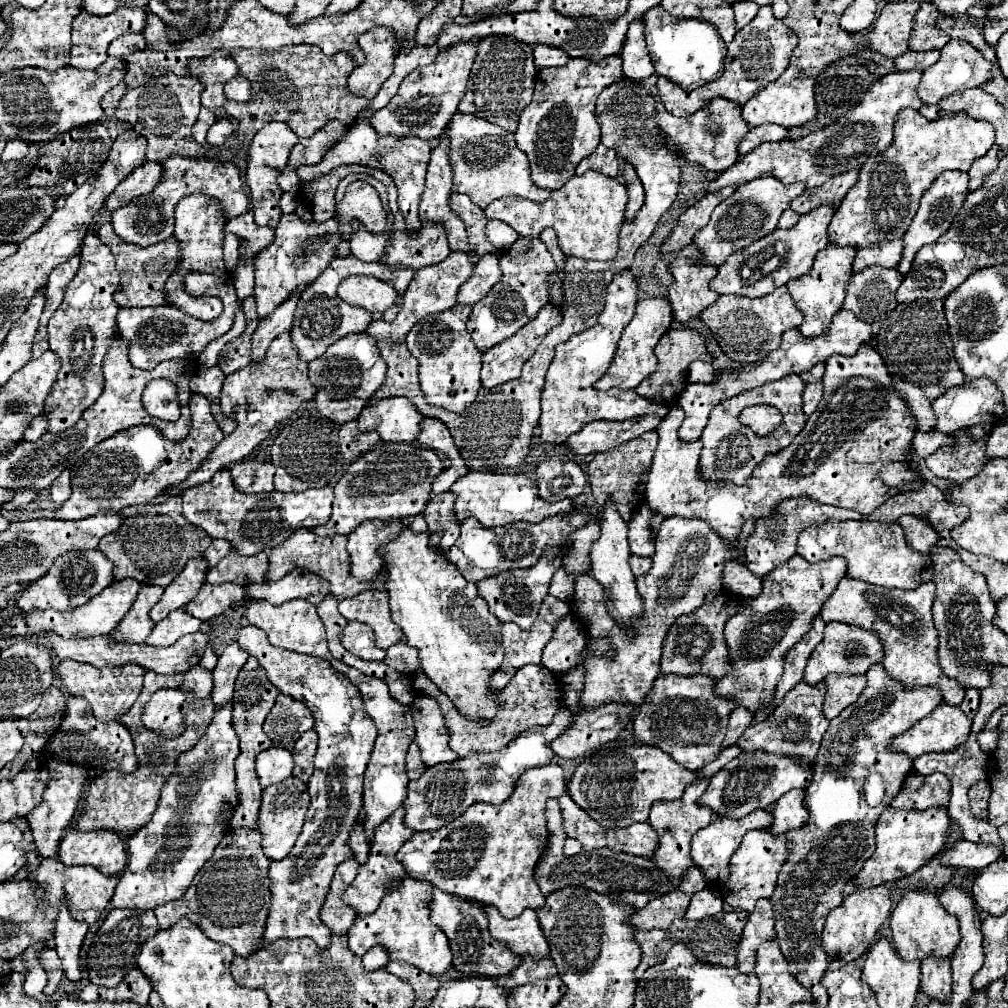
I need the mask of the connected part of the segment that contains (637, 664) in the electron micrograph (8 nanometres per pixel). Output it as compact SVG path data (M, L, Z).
M671 516L665 518L659 534L657 534L657 552L653 556L653 568L637 578L637 588L645 604L643 618L637 620L633 632L621 632L615 620L607 612L603 586L591 576L579 576L575 582L575 598L571 608L577 610L577 620L585 620L589 626L589 634L595 638L609 638L615 646L615 656L611 660L603 656L589 656L585 662L585 690L583 690L583 704L587 708L595 708L607 702L631 702L641 706L647 692L653 686L653 680L661 674L659 660L663 650L663 640L673 626L673 622L683 616L691 614L703 606L705 596L711 590L721 590L721 564L725 560L741 560L745 562L745 540L753 534L755 522L745 522L741 536L737 536L737 544L725 544L709 524L695 518L679 518Z

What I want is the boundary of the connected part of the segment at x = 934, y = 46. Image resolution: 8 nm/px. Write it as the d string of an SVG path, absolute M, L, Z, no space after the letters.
M921 2L921 8L915 16L915 30L911 36L911 50L925 52L925 50L941 50L951 38L945 32L939 32L935 26L941 12L931 2Z

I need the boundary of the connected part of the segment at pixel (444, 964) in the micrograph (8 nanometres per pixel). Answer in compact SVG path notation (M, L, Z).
M405 876L405 880L401 880L397 890L389 890L383 896L375 912L365 916L357 914L353 928L349 928L347 932L349 948L357 956L363 956L369 948L381 944L389 950L391 960L403 960L435 976L447 972L451 968L453 956L447 944L447 936L429 920L429 900L433 900L433 886L429 882L419 882Z

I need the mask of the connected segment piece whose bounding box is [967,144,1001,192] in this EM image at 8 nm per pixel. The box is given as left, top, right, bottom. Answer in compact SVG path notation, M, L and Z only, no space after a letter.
M993 144L991 150L989 150L981 160L975 160L975 162L973 162L971 170L967 172L967 174L969 174L969 192L981 188L983 178L985 178L987 174L991 174L991 172L997 170L997 164L999 164L999 150L1001 150L1001 148L999 148L997 144Z

